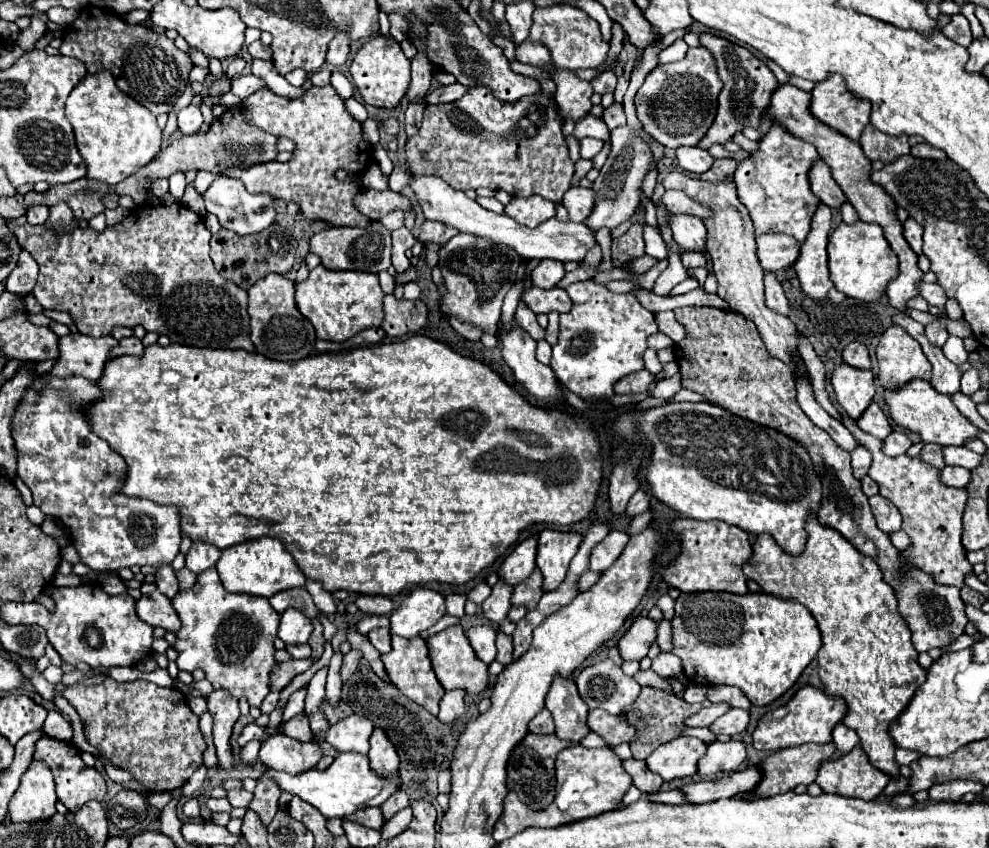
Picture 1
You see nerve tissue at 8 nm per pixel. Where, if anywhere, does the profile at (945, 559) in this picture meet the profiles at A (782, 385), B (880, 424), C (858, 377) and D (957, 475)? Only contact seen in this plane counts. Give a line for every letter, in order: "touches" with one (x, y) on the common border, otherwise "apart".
A: touches (934, 577)
B: touches (866, 432)
C: touches (848, 416)
D: touches (945, 484)

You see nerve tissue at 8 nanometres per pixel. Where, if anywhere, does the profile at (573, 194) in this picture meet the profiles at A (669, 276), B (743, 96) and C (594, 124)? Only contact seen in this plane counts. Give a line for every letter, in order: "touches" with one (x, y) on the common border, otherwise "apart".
A: apart
B: apart
C: apart

